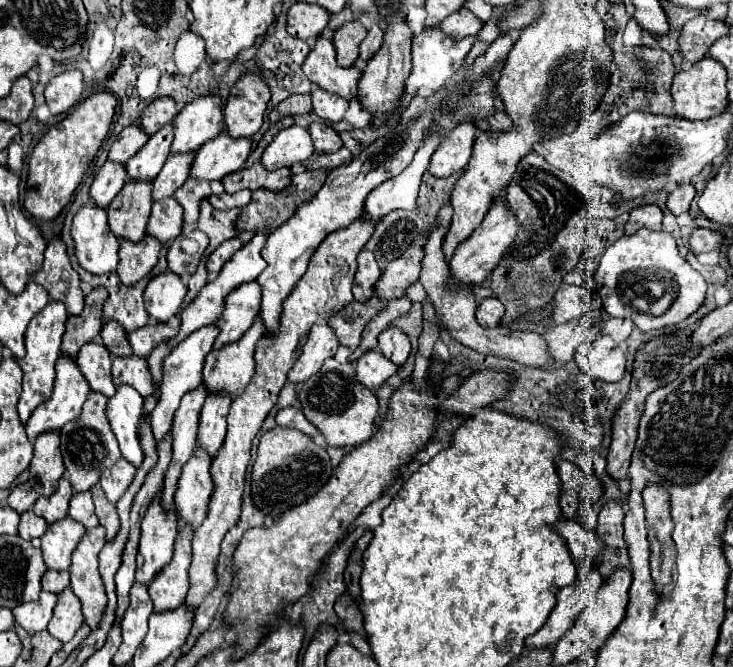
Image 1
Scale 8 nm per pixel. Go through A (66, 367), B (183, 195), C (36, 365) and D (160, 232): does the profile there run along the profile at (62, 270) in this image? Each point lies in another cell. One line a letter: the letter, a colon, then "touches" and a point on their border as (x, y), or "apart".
A: apart
B: apart
C: touches (63, 304)
D: apart

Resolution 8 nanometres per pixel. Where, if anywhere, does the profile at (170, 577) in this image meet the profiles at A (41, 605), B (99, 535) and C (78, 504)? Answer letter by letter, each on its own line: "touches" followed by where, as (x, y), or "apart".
A: apart
B: apart
C: apart

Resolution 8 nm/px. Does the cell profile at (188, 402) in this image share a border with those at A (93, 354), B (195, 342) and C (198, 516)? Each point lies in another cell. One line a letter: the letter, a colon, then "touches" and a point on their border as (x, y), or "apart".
A: apart
B: touches (179, 403)
C: touches (180, 474)

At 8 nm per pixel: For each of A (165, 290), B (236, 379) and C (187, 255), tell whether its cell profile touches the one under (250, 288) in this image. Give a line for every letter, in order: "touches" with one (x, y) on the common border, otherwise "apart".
A: apart
B: touches (239, 337)
C: apart

